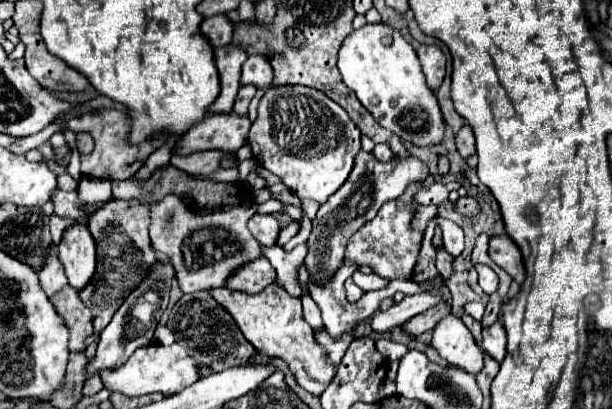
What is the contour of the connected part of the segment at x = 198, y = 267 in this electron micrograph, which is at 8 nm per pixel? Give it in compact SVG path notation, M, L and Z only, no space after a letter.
M166 195L158 205L154 205L150 223L152 247L170 257L182 293L222 287L242 265L262 257L262 243L252 237L246 225L250 215L252 211L246 211L244 217L242 207L234 207L230 211L216 211L200 217L188 213L176 195Z

